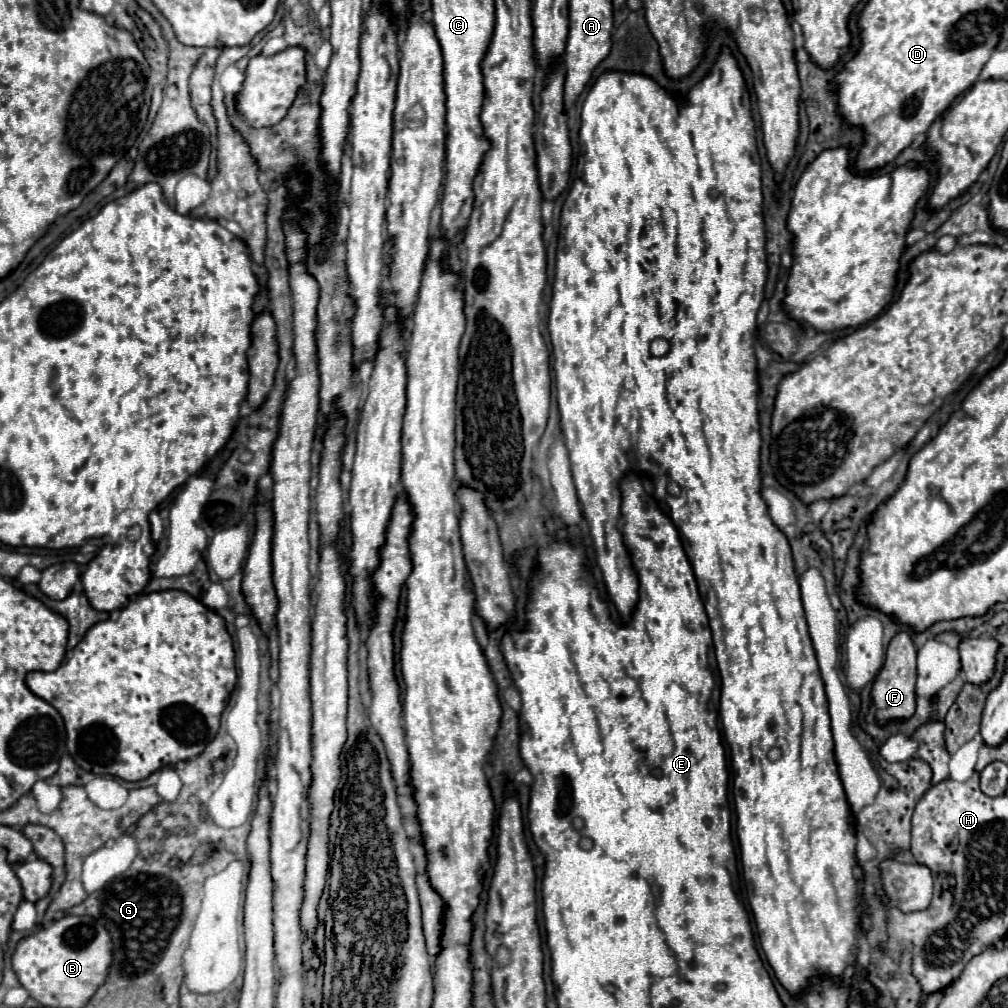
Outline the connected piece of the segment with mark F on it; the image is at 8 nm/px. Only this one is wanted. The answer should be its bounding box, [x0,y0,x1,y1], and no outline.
[872,631,916,725]

